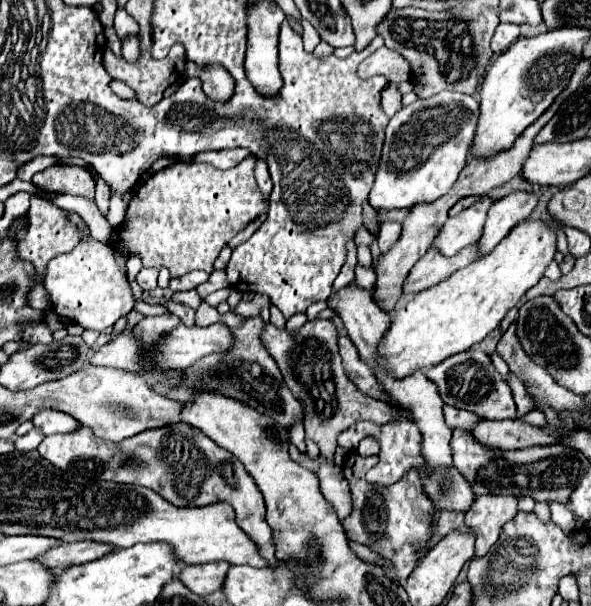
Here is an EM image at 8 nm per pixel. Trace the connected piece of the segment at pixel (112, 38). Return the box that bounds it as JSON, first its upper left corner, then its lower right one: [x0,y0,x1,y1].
[106,29,122,59]

